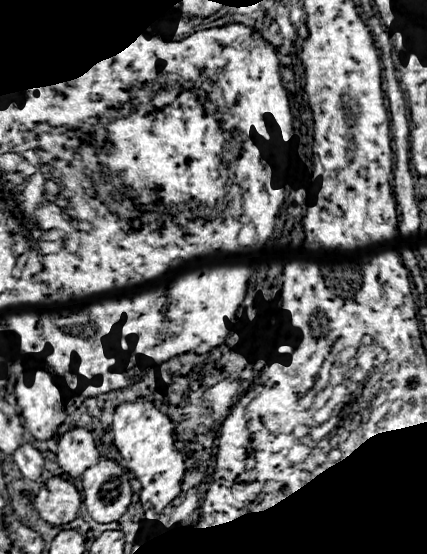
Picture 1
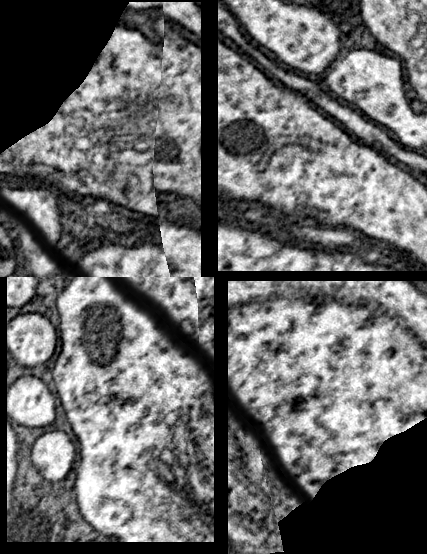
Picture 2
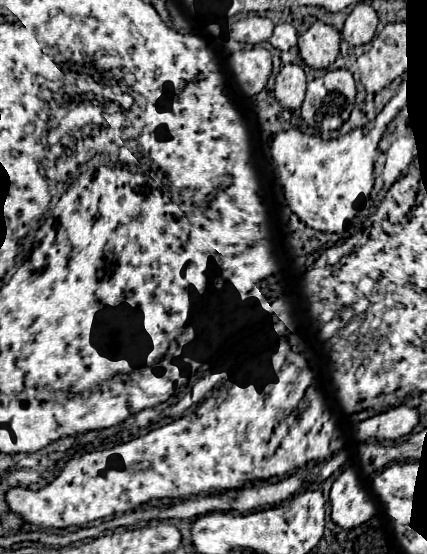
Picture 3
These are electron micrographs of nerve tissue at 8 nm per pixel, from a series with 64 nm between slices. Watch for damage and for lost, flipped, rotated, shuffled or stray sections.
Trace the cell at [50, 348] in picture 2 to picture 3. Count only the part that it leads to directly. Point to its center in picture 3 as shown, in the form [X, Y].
[247, 72]

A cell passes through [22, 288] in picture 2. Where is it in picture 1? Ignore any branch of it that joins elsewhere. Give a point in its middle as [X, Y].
[76, 453]

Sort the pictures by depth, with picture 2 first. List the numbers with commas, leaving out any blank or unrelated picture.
2, 3, 1

